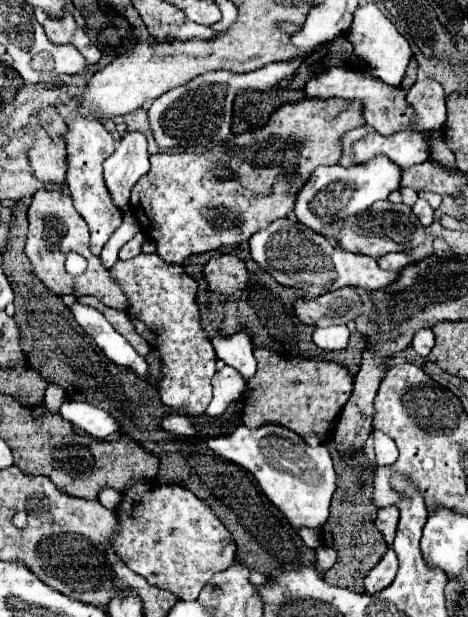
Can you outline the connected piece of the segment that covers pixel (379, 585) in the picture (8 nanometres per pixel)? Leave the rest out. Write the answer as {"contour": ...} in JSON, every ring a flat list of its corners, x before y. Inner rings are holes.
{"contour":[[389,548,387,554,383,556,383,560,367,574,367,578,365,578,365,592,367,594,375,594,379,590,385,590,395,580,395,574,397,574,397,556]]}

